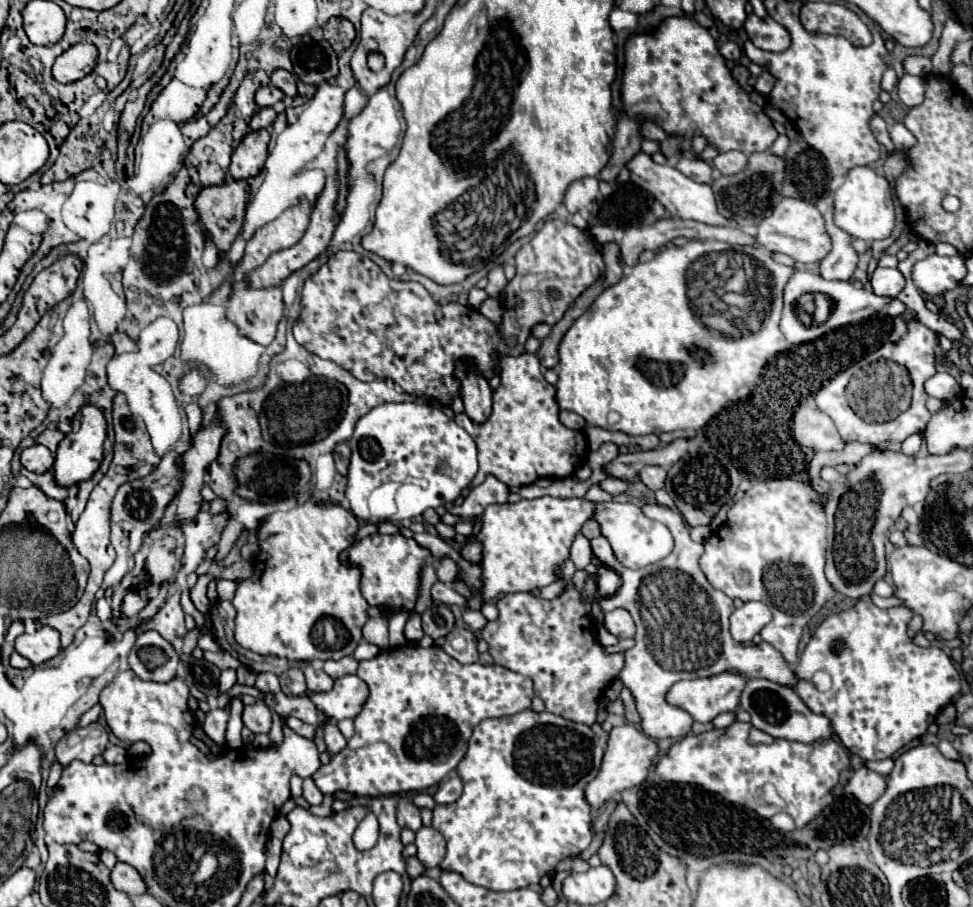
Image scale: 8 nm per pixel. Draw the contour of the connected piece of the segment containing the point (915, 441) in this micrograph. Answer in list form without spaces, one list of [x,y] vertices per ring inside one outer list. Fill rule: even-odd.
[[[911,435],[909,439],[905,439],[905,443],[903,443],[901,451],[903,451],[905,455],[917,455],[917,451],[919,451],[921,443],[923,443],[921,435]]]

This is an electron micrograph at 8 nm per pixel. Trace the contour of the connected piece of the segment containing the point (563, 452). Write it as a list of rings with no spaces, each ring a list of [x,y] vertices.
[[[523,353],[523,355],[517,355],[517,357],[511,357],[511,355],[503,357],[503,361],[501,361],[501,385],[493,393],[493,413],[487,419],[487,423],[475,425],[465,413],[455,415],[455,423],[459,427],[463,427],[477,445],[479,471],[477,471],[477,477],[475,477],[473,485],[483,483],[483,479],[487,475],[495,475],[501,483],[505,483],[509,487],[531,485],[539,477],[549,477],[549,479],[571,477],[589,453],[585,435],[581,431],[567,429],[559,421],[559,409],[557,409],[557,401],[555,401],[555,387],[545,381],[545,377],[541,373],[541,363],[539,363],[537,355],[531,355],[531,353]]]

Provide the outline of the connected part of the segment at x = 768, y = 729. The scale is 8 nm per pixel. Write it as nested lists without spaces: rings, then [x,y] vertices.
[[[747,679],[735,711],[737,713],[747,711],[751,715],[751,725],[771,737],[781,737],[789,741],[801,741],[801,743],[813,743],[817,739],[831,737],[829,719],[809,711],[809,707],[799,699],[799,695],[791,687],[773,683],[769,679]]]

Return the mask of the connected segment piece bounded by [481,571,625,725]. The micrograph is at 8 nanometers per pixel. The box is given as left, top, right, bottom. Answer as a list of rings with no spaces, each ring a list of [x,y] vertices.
[[[575,571],[571,579],[573,587],[565,587],[553,601],[535,599],[531,593],[505,595],[497,603],[499,619],[489,621],[481,635],[489,643],[489,653],[497,665],[531,677],[535,693],[543,699],[549,713],[593,725],[597,699],[605,687],[617,679],[625,659],[619,653],[605,655],[595,635],[587,635],[591,631],[591,603],[581,601],[585,577],[585,571]]]

